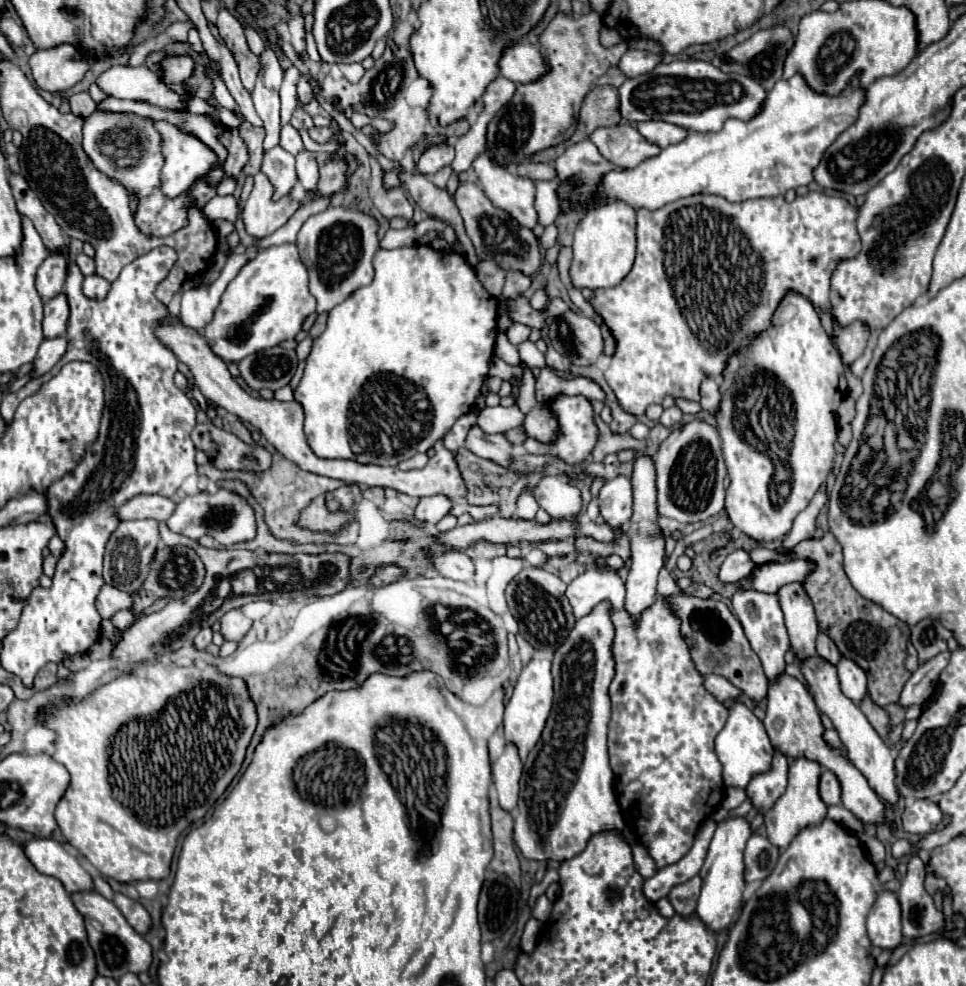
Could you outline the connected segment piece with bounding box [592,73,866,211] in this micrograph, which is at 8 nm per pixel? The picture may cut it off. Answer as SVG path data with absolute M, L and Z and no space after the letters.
M796 73L790 79L780 79L776 85L766 93L766 99L760 107L760 111L748 119L726 119L724 127L718 133L696 133L690 131L682 141L664 147L658 155L644 159L634 169L620 169L620 171L608 171L600 183L598 193L592 201L592 205L602 207L614 201L624 201L634 209L660 209L666 203L672 203L680 197L690 197L696 193L710 193L720 195L728 201L744 201L752 197L778 197L784 195L788 189L796 189L800 185L808 185L814 179L814 169L820 163L824 151L834 143L834 139L846 131L856 119L858 109L866 101L866 89L860 85L860 75L856 73L846 89L838 95L824 95L814 91L806 79Z

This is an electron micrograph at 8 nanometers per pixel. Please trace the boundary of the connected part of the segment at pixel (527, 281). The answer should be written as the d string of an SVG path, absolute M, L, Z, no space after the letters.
M508 271L506 273L506 285L502 291L502 297L510 297L515 293L524 293L531 286L531 278L526 277L520 271Z

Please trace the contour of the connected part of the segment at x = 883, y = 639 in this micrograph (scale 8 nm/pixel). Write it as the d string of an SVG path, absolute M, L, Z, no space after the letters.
M826 533L822 539L806 539L798 543L792 549L792 555L800 559L810 559L814 563L814 571L804 581L804 589L814 603L820 629L824 633L830 633L830 639L838 645L838 651L844 657L850 657L866 671L868 693L872 695L874 703L882 707L888 703L896 703L904 683L910 679L910 671L904 667L910 627L886 613L880 605L864 599L852 587L842 567L842 547L832 533Z

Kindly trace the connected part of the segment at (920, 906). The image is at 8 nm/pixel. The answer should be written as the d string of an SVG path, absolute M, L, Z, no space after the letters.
M912 855L908 863L908 875L898 889L902 905L902 933L908 939L916 939L928 933L936 933L946 927L946 917L936 909L932 895L924 889L924 863L918 855Z

